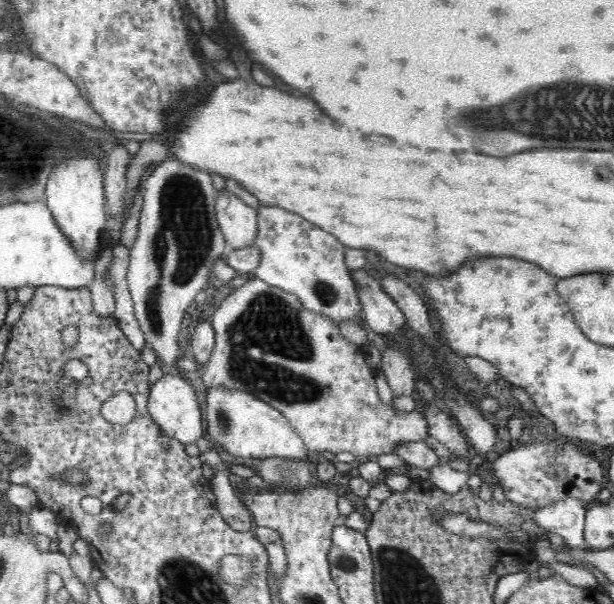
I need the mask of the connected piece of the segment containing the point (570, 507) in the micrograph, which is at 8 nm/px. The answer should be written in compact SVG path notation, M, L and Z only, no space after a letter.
M565 496L561 501L537 510L536 520L546 533L553 532L563 537L565 545L587 552L597 551L585 542L585 517L589 504L578 498Z

